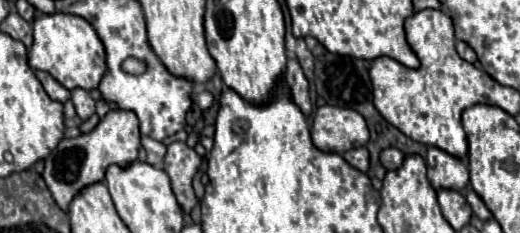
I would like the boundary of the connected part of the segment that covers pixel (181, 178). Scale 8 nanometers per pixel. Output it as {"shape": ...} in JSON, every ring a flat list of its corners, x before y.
{"shape":[[172,142,168,146,164,170,170,176,176,200,186,212,190,212,196,204,192,178,198,172,200,164,202,164,202,158,186,142]]}

